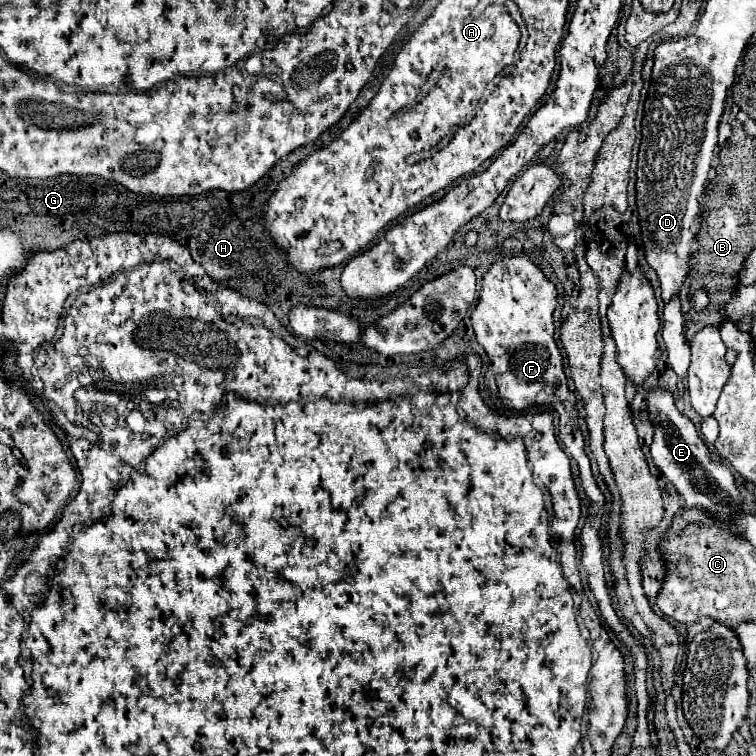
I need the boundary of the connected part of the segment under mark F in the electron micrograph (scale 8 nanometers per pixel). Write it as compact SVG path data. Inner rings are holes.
M526 255L502 259L502 261L492 263L492 267L486 271L486 275L482 279L482 289L478 295L478 305L472 311L470 319L472 319L472 329L476 333L476 339L486 349L486 355L490 359L488 375L494 379L500 397L506 399L508 405L514 409L514 393L538 393L536 403L546 409L556 409L556 413L558 413L558 421L560 421L558 431L560 431L560 439L564 443L566 453L578 461L580 473L588 471L586 475L590 475L590 459L584 451L586 441L584 441L584 435L582 435L582 429L578 423L576 395L568 389L564 367L562 367L562 355L554 341L552 313L558 303L556 297L558 297L558 291L556 291L554 283L550 279L546 279L546 275Z

